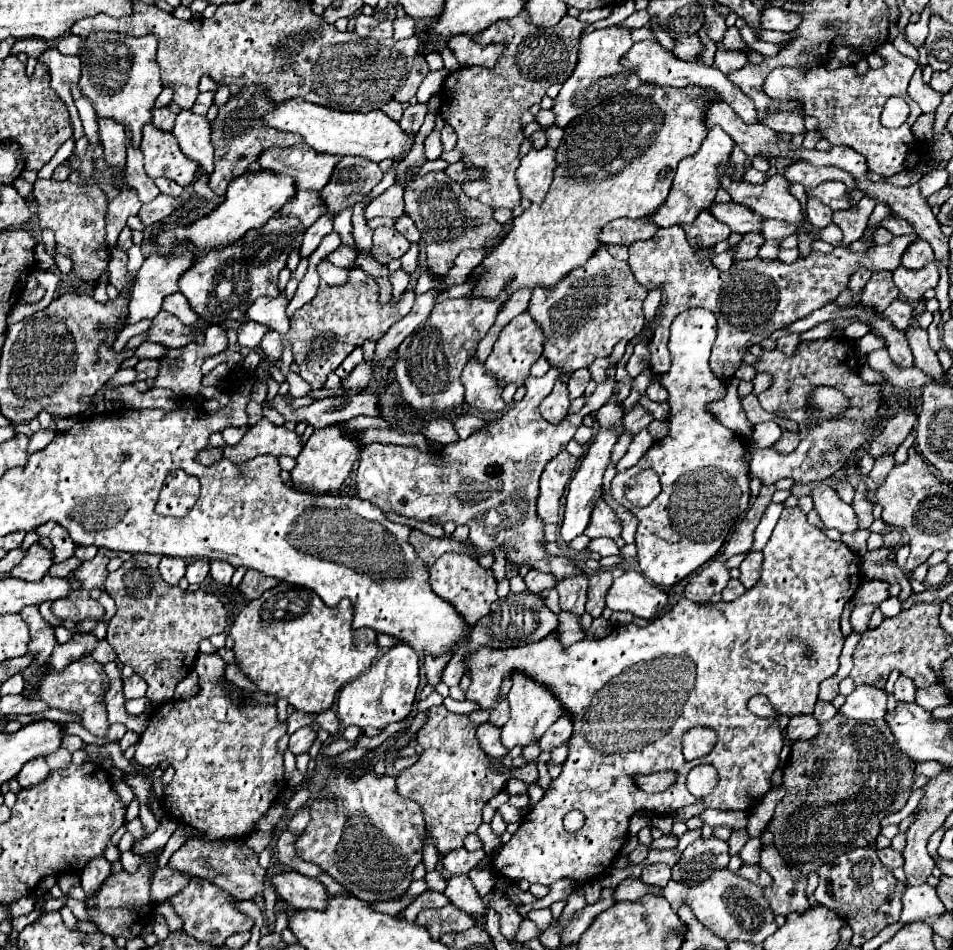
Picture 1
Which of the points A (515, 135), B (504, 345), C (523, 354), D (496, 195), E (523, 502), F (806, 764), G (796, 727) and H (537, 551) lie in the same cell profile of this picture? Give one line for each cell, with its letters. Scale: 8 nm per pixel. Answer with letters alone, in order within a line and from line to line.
A D
B C
E H
F
G

